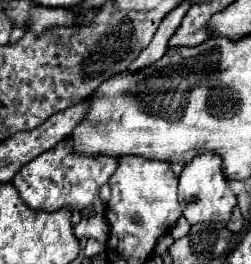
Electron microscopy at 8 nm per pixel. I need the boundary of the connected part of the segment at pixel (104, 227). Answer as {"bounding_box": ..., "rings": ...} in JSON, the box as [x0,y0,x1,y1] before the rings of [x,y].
{"bounding_box":[74,213,110,241],"rings":[[[94,213],[94,215],[86,215],[82,217],[82,221],[74,227],[76,237],[94,237],[98,241],[106,241],[108,233],[110,233],[110,223],[106,221],[106,217],[102,213]]]}

